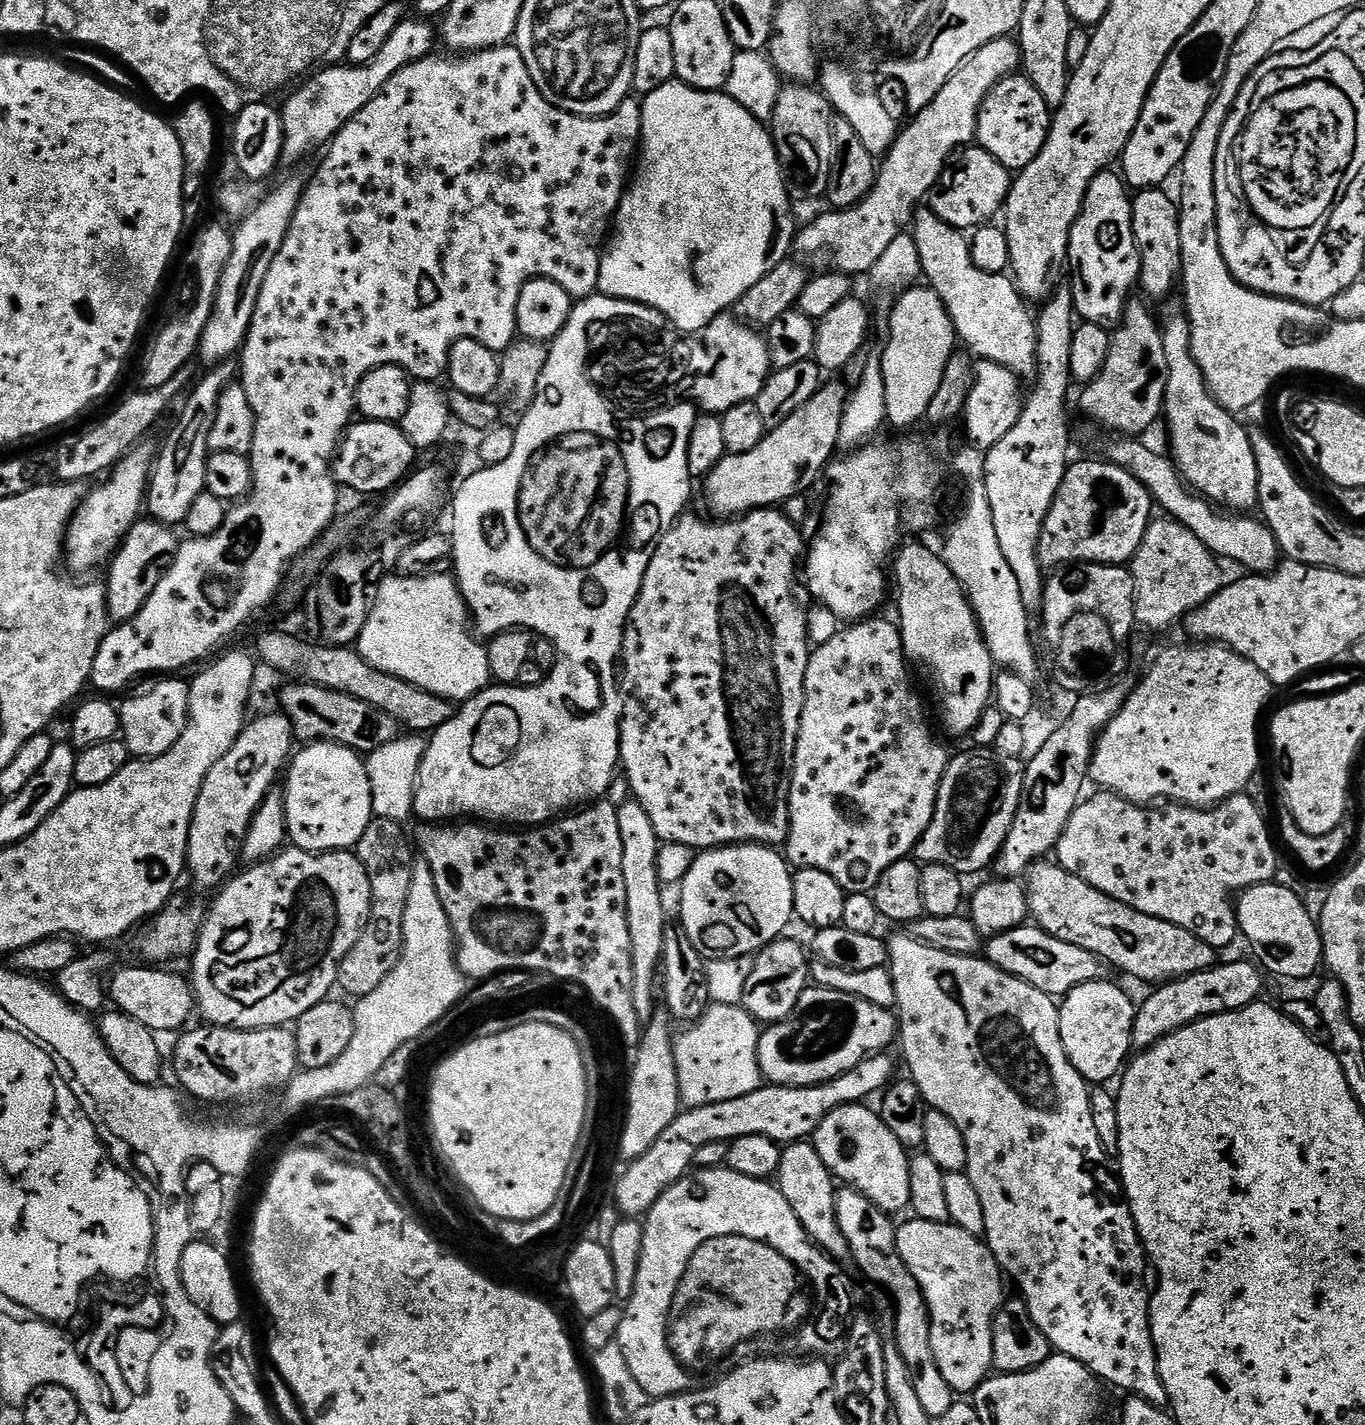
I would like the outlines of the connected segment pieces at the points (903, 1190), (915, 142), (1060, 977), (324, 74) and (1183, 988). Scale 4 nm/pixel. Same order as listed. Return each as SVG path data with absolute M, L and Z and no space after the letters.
M867 1103L847 1104L841 1108L835 1108L818 1126L818 1130L813 1132L810 1143L818 1150L818 1158L826 1162L826 1166L831 1170L833 1177L841 1185L855 1188L857 1192L870 1198L872 1202L883 1212L897 1214L912 1203L910 1194L910 1159L909 1149L906 1148L895 1136L890 1126L886 1126L883 1115L879 1111L875 1112L872 1108L867 1108Z
M1012 38L992 40L990 43L982 45L972 56L967 56L965 61L958 66L957 72L942 86L942 90L938 90L937 97L921 112L915 113L911 117L912 121L909 122L908 129L905 132L903 129L897 135L892 149L887 152L879 165L876 181L870 194L866 194L866 198L854 208L827 210L828 212L822 213L817 220L810 221L805 228L801 227L794 237L795 255L797 257L805 256L816 267L816 270L844 272L853 278L868 274L878 262L878 258L881 258L888 249L890 242L904 234L911 225L918 205L936 185L936 179L942 174L944 165L952 159L957 150L963 149L975 141L978 114L986 94L990 94L990 90L998 81L1013 75L1021 67L1021 64L1020 45Z
M1035 926L1012 928L1008 932L1000 932L991 937L986 944L986 958L1006 974L1017 976L1022 982L1053 998L1063 998L1070 990L1091 980L1099 980L1102 976L1100 957L1090 950L1082 950L1082 946L1062 942Z
M403 19L368 64L345 66L346 68L328 66L309 75L299 85L301 88L285 102L280 112L280 120L284 124L285 161L302 159L307 152L315 150L316 144L327 145L341 126L350 122L350 118L354 118L358 110L362 110L362 106L383 93L386 82L390 82L390 78L398 74L398 70L428 57L433 51L432 43L438 40L438 32L428 25L431 23L427 19L419 19Z
M1251 959L1232 960L1161 984L1144 1001L1139 1001L1132 1027L1133 1049L1153 1048L1159 1040L1182 1030L1186 1026L1203 1021L1205 1016L1217 1016L1223 1012L1236 1012L1257 1003L1264 988L1265 973Z

